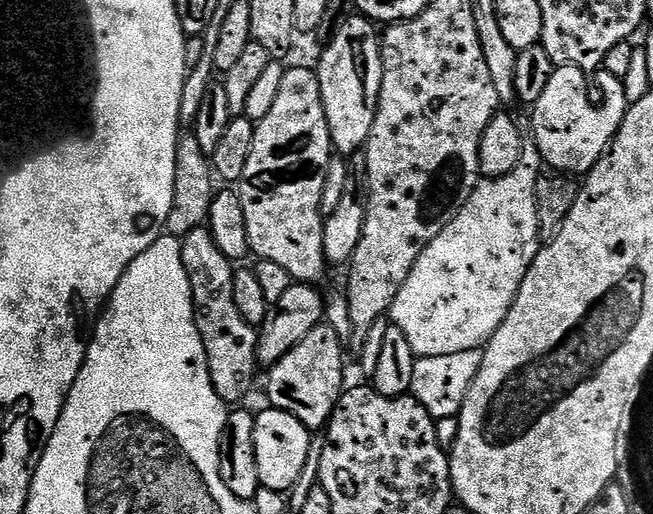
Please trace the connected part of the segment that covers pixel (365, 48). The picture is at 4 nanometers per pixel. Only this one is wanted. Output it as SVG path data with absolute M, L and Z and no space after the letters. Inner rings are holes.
M349 15L332 33L320 56L320 65L314 68L322 90L322 106L330 126L333 151L342 156L361 151L367 143L382 86L380 36L372 29L375 28L373 21L355 15Z

